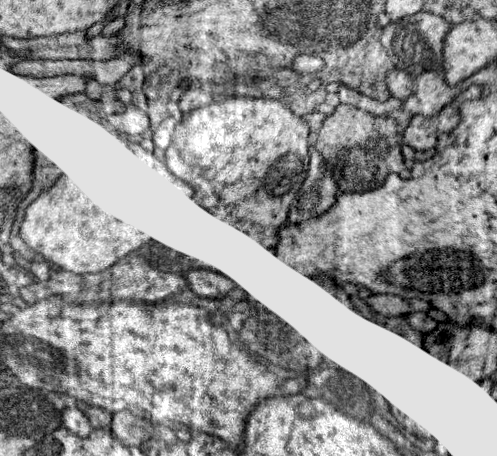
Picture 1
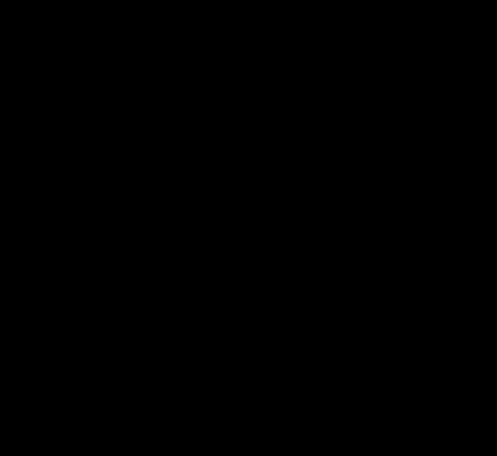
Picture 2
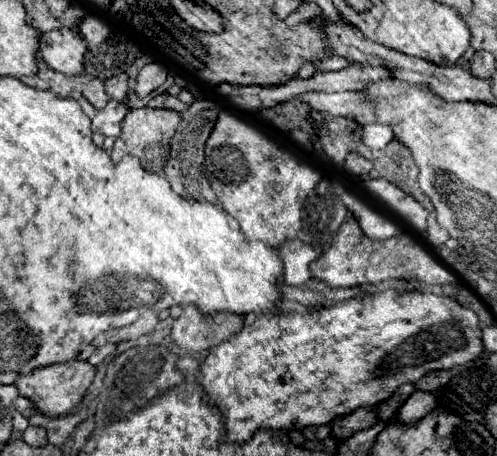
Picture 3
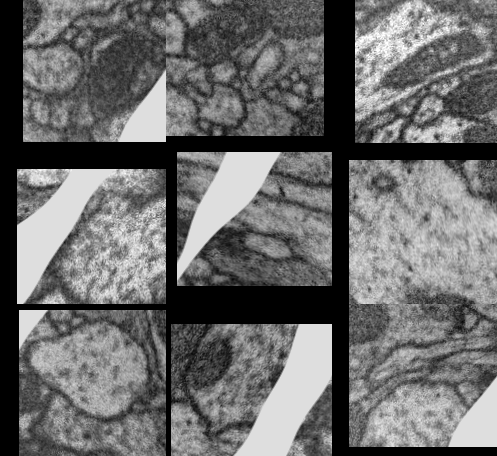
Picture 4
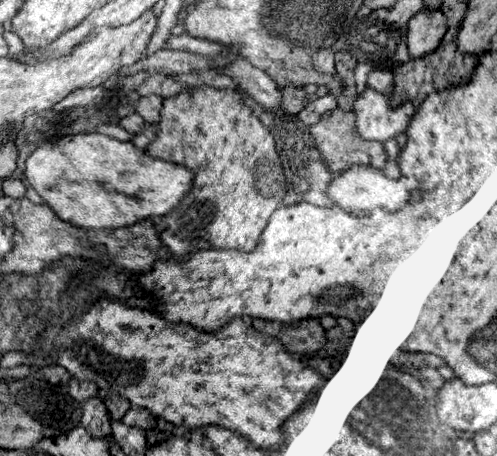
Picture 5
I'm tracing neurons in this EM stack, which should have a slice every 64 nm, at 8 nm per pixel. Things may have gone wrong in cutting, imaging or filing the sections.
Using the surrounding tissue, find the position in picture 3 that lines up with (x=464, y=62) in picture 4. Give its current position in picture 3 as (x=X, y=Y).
(x=443, y=356)

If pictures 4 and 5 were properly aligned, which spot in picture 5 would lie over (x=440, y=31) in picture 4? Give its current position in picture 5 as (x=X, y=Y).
(x=79, y=324)

